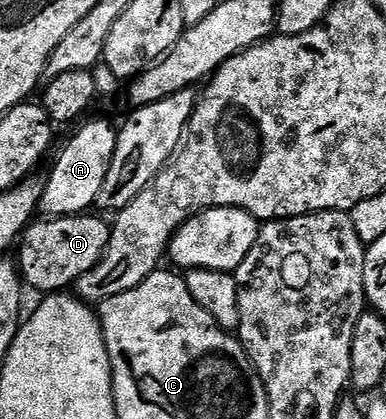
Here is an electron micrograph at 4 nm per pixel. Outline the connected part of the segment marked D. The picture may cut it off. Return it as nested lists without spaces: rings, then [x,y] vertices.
[[[88,212],[73,218],[35,220],[23,231],[17,242],[17,265],[24,283],[30,289],[32,286],[42,292],[66,291],[99,263],[111,239],[111,227],[93,215]]]

